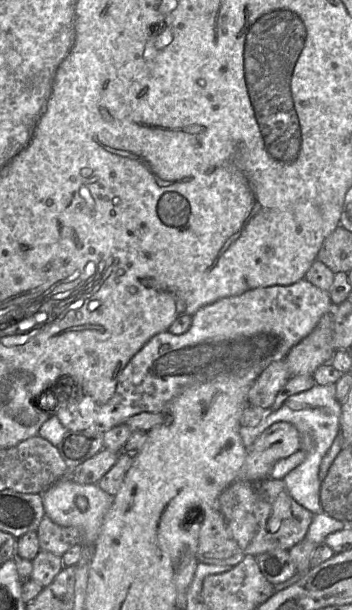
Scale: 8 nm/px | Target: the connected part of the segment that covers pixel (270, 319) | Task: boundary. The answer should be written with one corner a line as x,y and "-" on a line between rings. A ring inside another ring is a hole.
305,279
288,286
259,287
238,296
220,299
200,308
192,316
191,326
185,333
175,335
165,331
153,336
121,371
115,392
107,403
98,404
78,390
67,405
53,410
53,416
69,431
105,432
125,424
128,418
142,412
164,413
166,406
188,387
228,377
255,382
271,363
285,359
292,347
308,336
321,317
333,312
334,308
329,292

